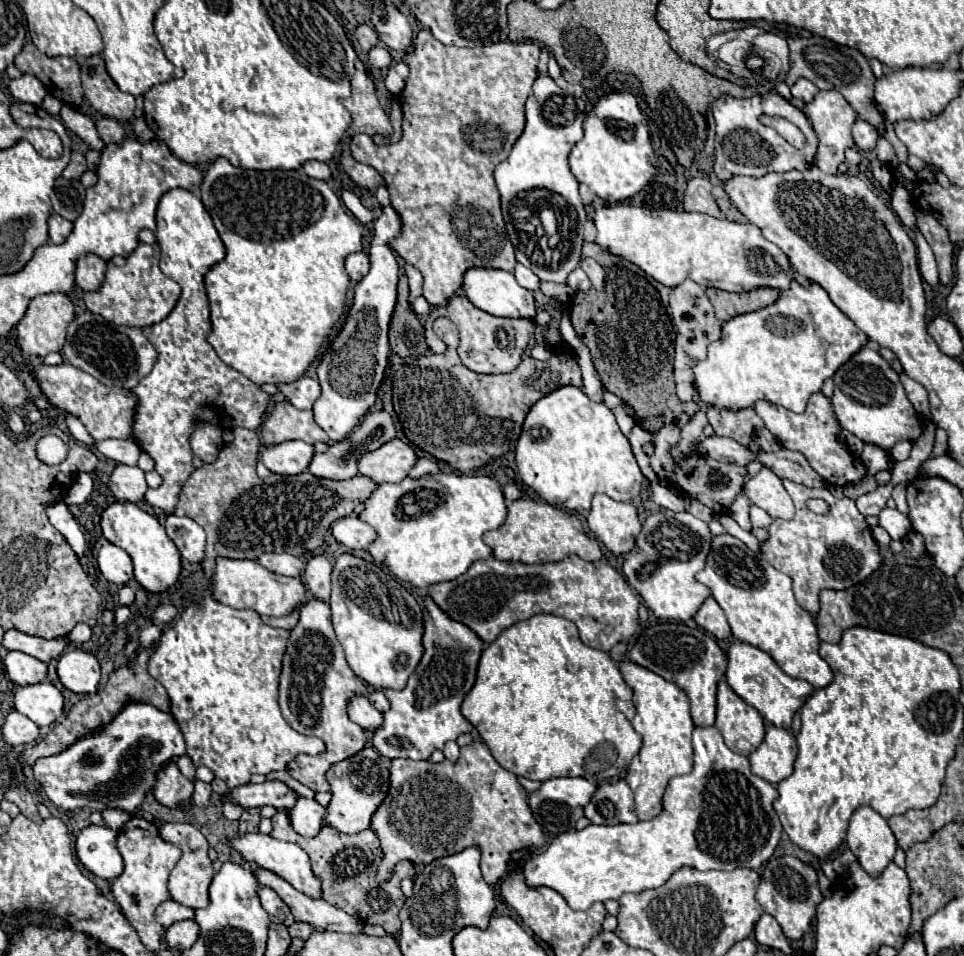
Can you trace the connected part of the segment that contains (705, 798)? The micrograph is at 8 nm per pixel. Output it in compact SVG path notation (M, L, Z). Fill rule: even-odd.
M697 727L693 731L693 751L695 751L695 767L689 775L681 775L681 777L673 777L667 785L667 791L663 795L663 811L651 819L651 821L637 821L635 825L629 825L629 823L621 823L621 825L589 825L585 827L583 831L567 831L567 833L561 833L553 839L553 843L541 851L539 855L533 855L533 859L529 859L523 867L523 875L525 875L525 881L527 885L531 887L539 887L539 885L545 885L545 887L551 887L555 889L567 903L571 909L575 911L585 911L589 909L595 901L607 901L607 899L619 899L623 893L639 893L639 891L645 891L645 889L655 889L655 887L661 887L677 869L681 867L691 867L691 869L697 869L697 871L733 871L733 869L739 869L739 867L747 867L747 869L759 869L771 855L773 851L777 849L779 841L781 841L781 835L783 835L783 827L781 827L781 821L777 817L777 811L773 807L775 799L777 799L777 789L767 783L765 779L757 777L751 773L749 769L749 759L741 753L735 753L731 751L725 743L723 743L723 737L719 733L717 727Z

